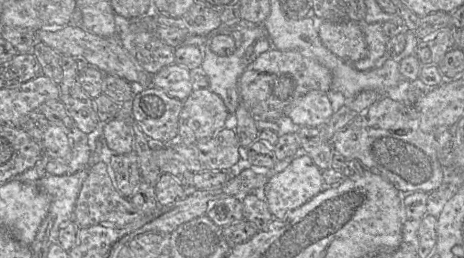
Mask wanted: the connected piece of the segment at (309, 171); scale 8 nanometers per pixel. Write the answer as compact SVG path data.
M300 152L294 157L278 162L272 169L274 172L261 195L276 219L284 218L287 214L303 206L324 190L322 171L313 163L312 159Z

